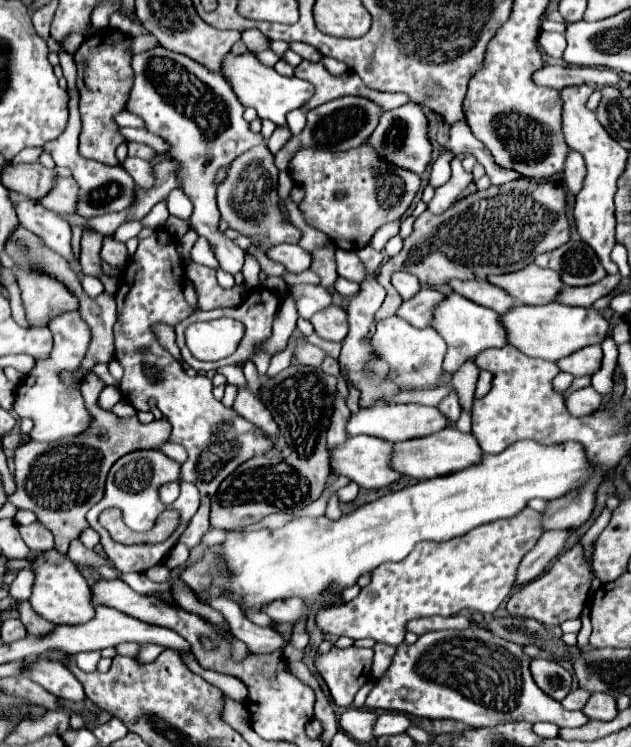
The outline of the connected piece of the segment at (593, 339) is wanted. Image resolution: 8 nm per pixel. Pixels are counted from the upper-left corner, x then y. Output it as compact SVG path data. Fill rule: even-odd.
M560 303L538 307L516 305L508 313L500 315L500 323L504 323L504 329L508 331L510 345L514 345L528 357L540 357L544 361L558 361L562 357L568 357L570 353L586 345L602 343L608 335L608 321L598 311L584 307L566 307Z

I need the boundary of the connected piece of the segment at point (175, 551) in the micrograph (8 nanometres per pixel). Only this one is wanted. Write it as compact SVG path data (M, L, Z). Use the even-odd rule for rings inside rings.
M176 543L176 547L172 547L172 551L168 553L168 559L164 559L164 565L174 569L182 565L186 559L188 559L188 547L184 547L182 543Z

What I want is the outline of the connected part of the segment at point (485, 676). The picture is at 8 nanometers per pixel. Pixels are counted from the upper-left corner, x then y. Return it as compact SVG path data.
M474 625L464 631L436 631L424 633L414 645L402 643L396 649L392 665L378 679L376 687L366 699L368 709L386 709L398 711L422 719L454 719L468 727L488 727L508 721L550 721L558 727L580 727L588 723L588 717L582 711L566 711L558 701L548 697L538 689L530 675L530 657L522 653L522 647L492 635L490 631Z

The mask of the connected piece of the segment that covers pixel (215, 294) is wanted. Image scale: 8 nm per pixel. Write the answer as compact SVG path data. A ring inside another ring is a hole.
M190 263L186 269L188 279L198 295L198 309L210 311L220 307L236 307L242 303L242 287L222 289L216 283L216 271L198 263Z

